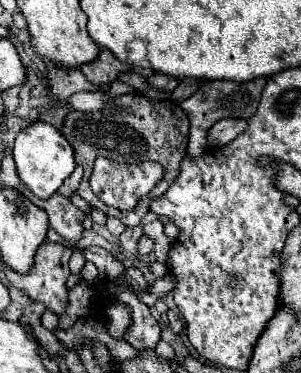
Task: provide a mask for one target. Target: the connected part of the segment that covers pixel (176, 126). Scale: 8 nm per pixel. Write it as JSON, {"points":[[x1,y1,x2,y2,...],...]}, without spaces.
{"points":[[133,93,133,95,121,95,115,97,111,103,113,109,105,107,101,111,77,111,71,109,63,121,61,133,65,135,65,139,71,143,73,151,75,151,75,161,85,169,83,179,79,183,79,197,85,199,93,209,101,209,105,215,109,217,117,217,123,225,127,227,137,227,141,223,141,219,147,213,145,205,139,205,133,211,117,211,115,207,109,207,97,196,89,187,89,175,93,169,93,161,101,155,113,161,123,161,123,163,141,163,141,161,153,161,153,163,161,163,165,167,165,175,163,181,155,187,155,193,149,195,151,199,157,195,163,195,167,191,167,187,173,183,173,179,179,173,179,163,187,153,187,139,189,139,189,119,183,115,179,105,173,105,169,101,153,101,141,93]]}

